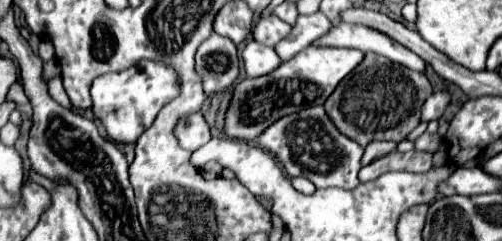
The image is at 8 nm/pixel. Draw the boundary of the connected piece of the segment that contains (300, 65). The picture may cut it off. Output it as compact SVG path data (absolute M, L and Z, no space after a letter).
M307 47L293 59L283 61L279 69L273 69L261 77L247 77L239 81L225 113L225 133L233 139L253 141L267 129L267 125L273 125L277 119L297 113L299 109L323 105L325 99L335 91L335 85L347 73L351 73L359 61L363 61L363 53L359 49Z

